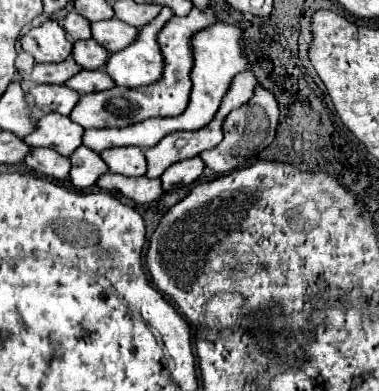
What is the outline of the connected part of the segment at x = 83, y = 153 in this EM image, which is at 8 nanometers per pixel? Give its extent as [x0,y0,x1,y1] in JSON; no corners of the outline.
[70,146,106,190]

